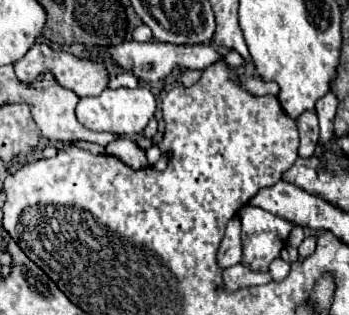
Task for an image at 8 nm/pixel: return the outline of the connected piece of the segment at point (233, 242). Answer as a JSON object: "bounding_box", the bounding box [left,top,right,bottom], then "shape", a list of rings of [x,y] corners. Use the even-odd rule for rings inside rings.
{"bounding_box":[217,217,241,269],"shape":[[[233,217],[227,223],[225,237],[217,251],[217,263],[221,269],[227,269],[237,265],[239,261],[241,261],[241,221],[239,217]]]}

